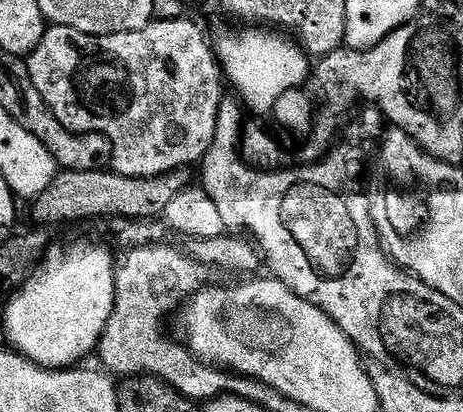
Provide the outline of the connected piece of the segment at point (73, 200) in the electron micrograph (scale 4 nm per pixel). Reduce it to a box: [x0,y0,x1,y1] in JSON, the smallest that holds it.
[32,168,187,227]

